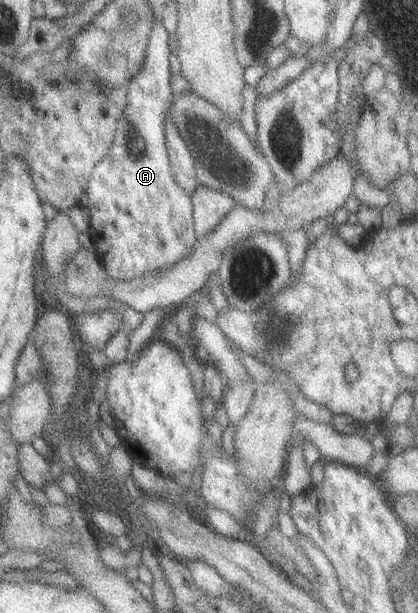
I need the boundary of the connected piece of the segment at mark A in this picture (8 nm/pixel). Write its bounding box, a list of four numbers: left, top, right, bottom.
[84,20,197,280]

